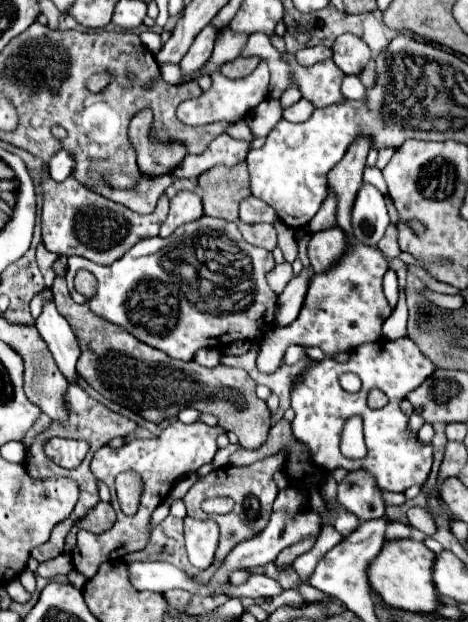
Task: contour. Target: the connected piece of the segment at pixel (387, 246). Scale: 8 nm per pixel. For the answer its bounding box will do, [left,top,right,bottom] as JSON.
[376,225,402,257]

